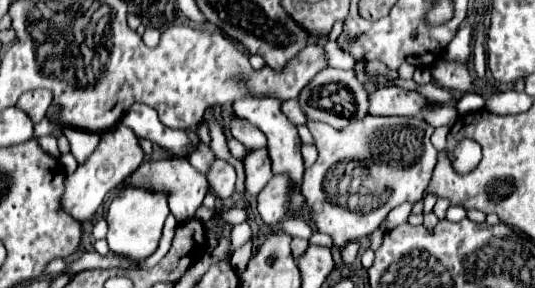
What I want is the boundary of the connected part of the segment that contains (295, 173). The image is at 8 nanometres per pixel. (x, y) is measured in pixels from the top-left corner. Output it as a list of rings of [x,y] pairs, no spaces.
[[[245,95],[241,101],[235,101],[235,103],[233,103],[233,113],[235,113],[235,117],[253,123],[255,127],[259,127],[259,129],[267,135],[267,139],[269,139],[267,149],[269,149],[269,157],[271,157],[271,161],[273,161],[273,173],[279,175],[279,173],[285,173],[285,171],[287,171],[287,173],[291,175],[293,183],[297,183],[297,189],[295,189],[293,195],[291,195],[291,209],[289,209],[289,217],[295,217],[295,215],[301,211],[303,203],[305,203],[303,195],[299,193],[299,185],[301,185],[301,179],[303,179],[301,139],[299,139],[299,135],[297,135],[297,125],[291,123],[291,121],[285,117],[285,113],[281,111],[281,103],[283,103],[283,101],[277,99],[277,97]]]

